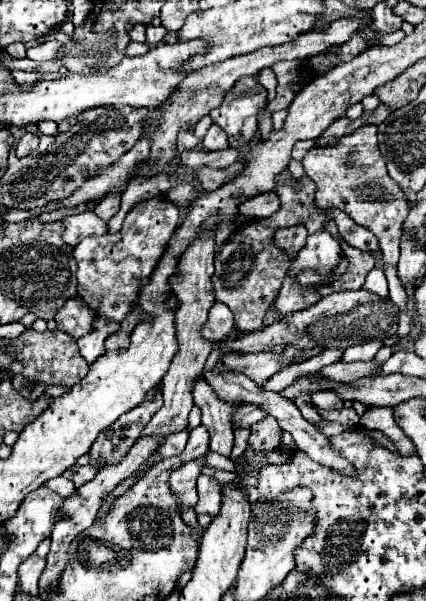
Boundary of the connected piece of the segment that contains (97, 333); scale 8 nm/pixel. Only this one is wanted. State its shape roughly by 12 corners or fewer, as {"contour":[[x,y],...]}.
{"contour":[[96,317],[90,335],[78,339],[80,355],[92,365],[104,353],[106,337],[120,323]]}

